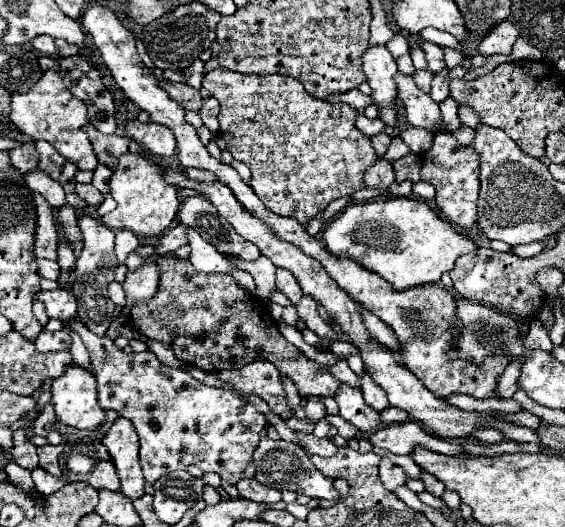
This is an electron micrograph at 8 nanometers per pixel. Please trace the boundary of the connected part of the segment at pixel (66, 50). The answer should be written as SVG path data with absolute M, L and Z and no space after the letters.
M55 39L55 47L57 47L57 55L59 55L59 57L79 55L79 47L77 47L77 45L69 45L69 43L65 43L65 39Z

